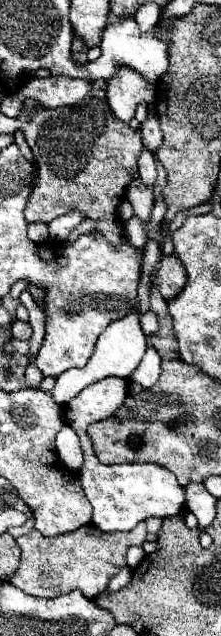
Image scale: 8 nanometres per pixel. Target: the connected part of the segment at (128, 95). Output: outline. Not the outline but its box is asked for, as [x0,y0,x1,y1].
[107,70,155,122]

